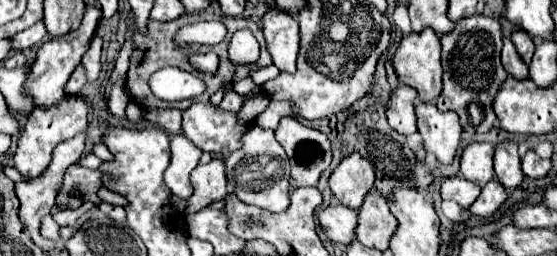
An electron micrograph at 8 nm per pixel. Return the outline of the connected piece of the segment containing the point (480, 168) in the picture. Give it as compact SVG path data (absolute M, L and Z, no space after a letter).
M471 143L461 155L461 175L467 181L483 187L495 177L493 171L493 145L489 143Z

